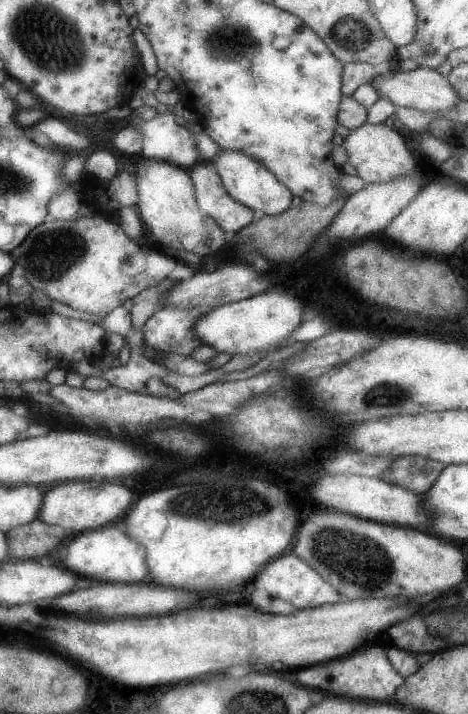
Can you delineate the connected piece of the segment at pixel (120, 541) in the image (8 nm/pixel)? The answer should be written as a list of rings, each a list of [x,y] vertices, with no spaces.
[[[104,525],[98,529],[76,533],[65,546],[63,568],[69,572],[84,576],[89,580],[100,582],[121,582],[129,584],[146,582],[148,576],[147,564],[145,564],[145,548],[135,544],[121,528]]]

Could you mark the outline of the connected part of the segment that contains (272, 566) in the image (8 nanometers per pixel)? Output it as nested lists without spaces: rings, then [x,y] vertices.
[[[289,551],[279,557],[275,556],[257,573],[255,588],[264,590],[270,598],[279,598],[279,600],[283,600],[297,609],[309,609],[323,606],[324,604],[335,604],[341,600],[337,590],[331,584],[327,584],[313,568],[309,568],[303,560],[297,558]]]

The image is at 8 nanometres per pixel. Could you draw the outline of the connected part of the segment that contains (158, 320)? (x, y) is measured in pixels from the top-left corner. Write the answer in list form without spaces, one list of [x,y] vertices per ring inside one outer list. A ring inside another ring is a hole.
[[[175,306],[157,309],[141,329],[145,348],[187,357],[190,350],[200,345],[199,340],[190,333],[199,315],[198,310]]]

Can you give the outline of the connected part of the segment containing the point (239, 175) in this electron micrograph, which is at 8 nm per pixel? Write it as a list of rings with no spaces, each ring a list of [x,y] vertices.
[[[222,150],[215,158],[213,166],[229,196],[235,202],[239,202],[241,206],[245,206],[253,212],[261,211],[267,216],[275,216],[275,214],[289,210],[293,195],[261,162],[245,156],[243,152],[237,152],[237,150]]]

